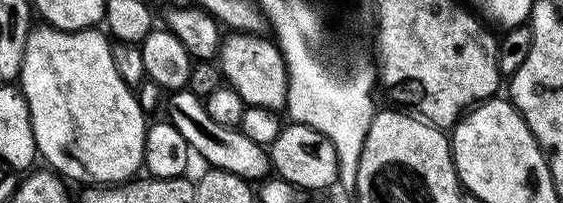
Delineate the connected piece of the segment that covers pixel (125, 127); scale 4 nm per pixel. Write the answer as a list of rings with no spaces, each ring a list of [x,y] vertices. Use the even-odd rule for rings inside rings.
[[[47,25],[33,26],[24,46],[18,80],[30,113],[39,158],[45,159],[48,162],[45,164],[65,180],[77,179],[80,185],[127,183],[144,166],[146,114],[133,88],[131,91],[124,84],[116,68],[116,59],[112,56],[113,44],[100,33],[96,29],[59,31]]]

